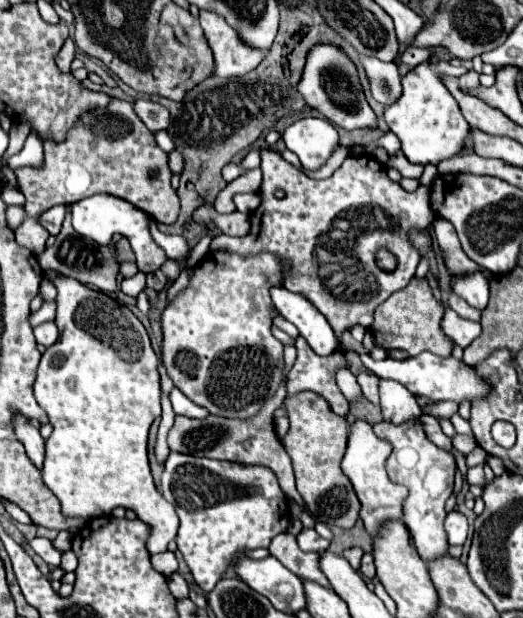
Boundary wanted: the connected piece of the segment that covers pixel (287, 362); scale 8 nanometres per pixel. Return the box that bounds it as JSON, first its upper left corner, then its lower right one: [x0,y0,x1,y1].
[168,346,305,509]

